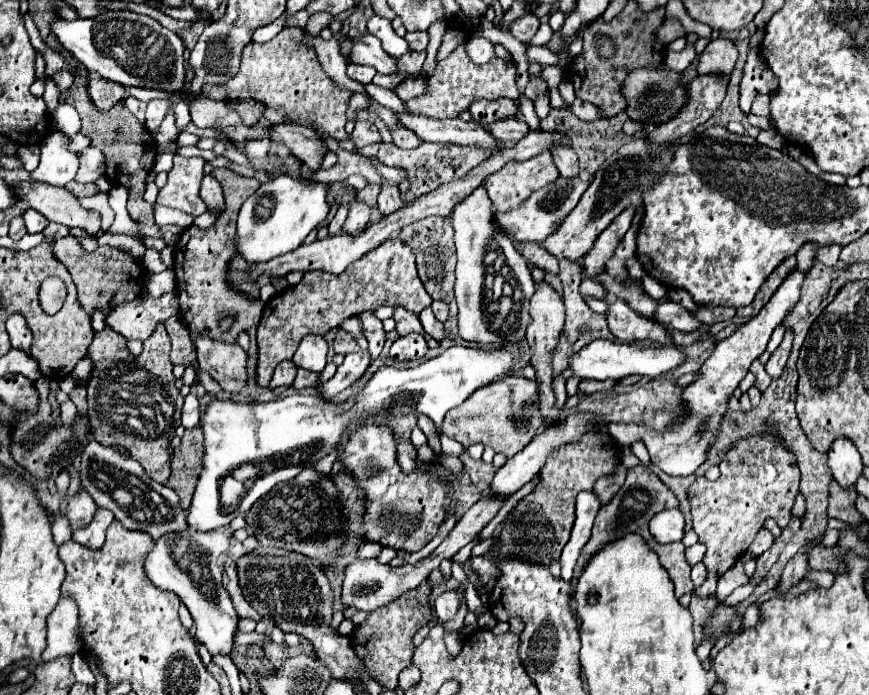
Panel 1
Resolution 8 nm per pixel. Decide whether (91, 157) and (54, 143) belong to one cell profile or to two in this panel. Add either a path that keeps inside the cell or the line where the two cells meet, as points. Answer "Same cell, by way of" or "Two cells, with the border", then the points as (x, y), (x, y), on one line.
Two cells, with the border (74, 179), (74, 176), (76, 175), (76, 172), (79, 168), (79, 160), (77, 157), (77, 153)

